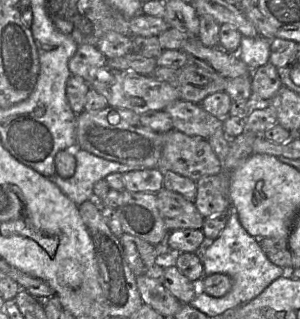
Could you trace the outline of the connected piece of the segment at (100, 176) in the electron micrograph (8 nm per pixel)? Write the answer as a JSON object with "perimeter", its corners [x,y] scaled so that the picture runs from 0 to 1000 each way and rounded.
{"perimeter":[[[247,464],[253,533],[240,555],[207,558],[190,542],[167,561],[257,646],[310,621],[310,586],[370,542],[413,545],[473,527],[353,502],[267,464]]]}

